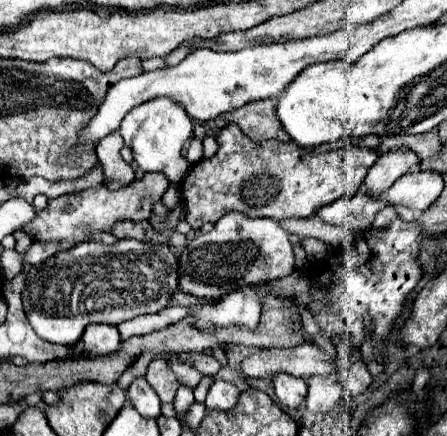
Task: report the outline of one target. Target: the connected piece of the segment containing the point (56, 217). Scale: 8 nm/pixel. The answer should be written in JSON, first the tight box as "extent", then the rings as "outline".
{"extent":[22,172,168,246],"outline":[[[148,172],[140,180],[132,180],[128,186],[122,186],[120,190],[108,190],[106,186],[92,186],[80,192],[62,194],[58,198],[48,200],[48,206],[44,210],[36,210],[34,220],[22,226],[24,232],[34,232],[38,240],[62,240],[64,246],[74,246],[78,242],[92,240],[92,232],[104,230],[110,232],[112,224],[116,220],[148,220],[152,214],[154,196],[156,202],[162,198],[162,194],[168,188],[168,178],[160,172]]]}

